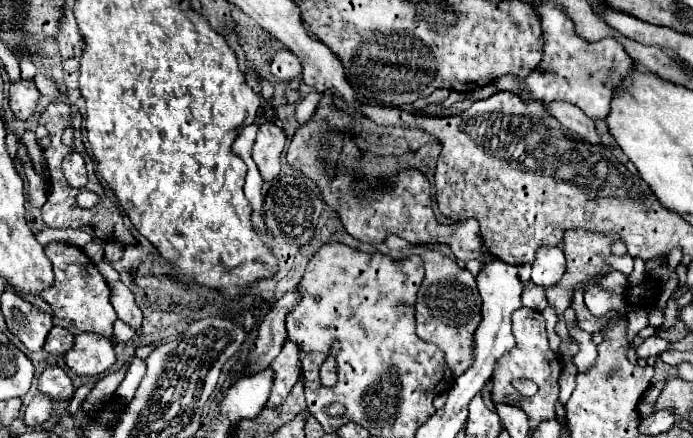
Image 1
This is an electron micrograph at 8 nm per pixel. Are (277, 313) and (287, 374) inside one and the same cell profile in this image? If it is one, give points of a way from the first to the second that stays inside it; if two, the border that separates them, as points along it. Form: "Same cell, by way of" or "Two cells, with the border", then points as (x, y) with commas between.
Two cells, with the border (267, 369), (267, 367), (274, 361), (274, 358), (276, 358), (276, 356), (280, 353), (281, 347), (284, 345), (284, 342), (287, 339)

